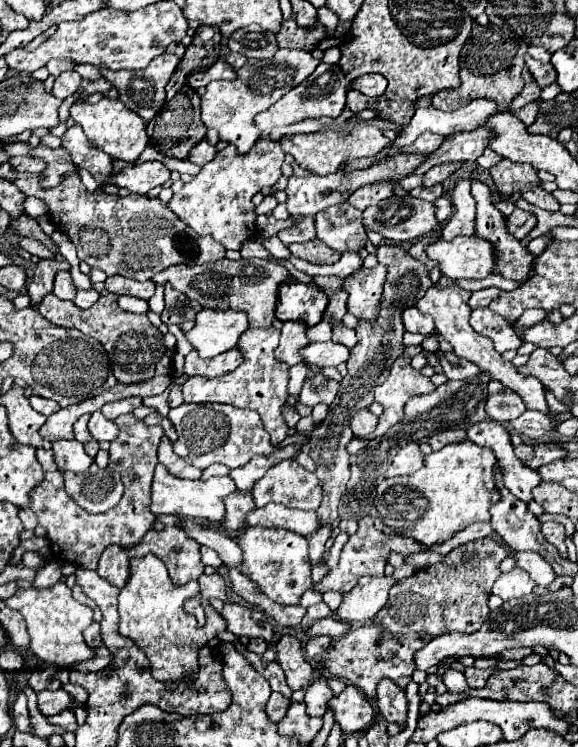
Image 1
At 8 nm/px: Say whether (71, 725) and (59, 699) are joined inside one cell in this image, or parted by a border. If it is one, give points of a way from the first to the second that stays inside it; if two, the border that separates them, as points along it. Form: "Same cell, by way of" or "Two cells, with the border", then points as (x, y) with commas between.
Two cells, with the border (47, 717), (54, 716), (60, 714), (62, 711), (68, 710), (73, 712), (73, 714), (76, 716), (79, 725)

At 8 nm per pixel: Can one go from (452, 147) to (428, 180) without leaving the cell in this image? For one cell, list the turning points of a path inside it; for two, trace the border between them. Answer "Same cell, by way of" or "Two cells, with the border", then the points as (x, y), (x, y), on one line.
Two cells, with the border (423, 177), (433, 166), (438, 166), (439, 164), (444, 164), (447, 162), (462, 163)

